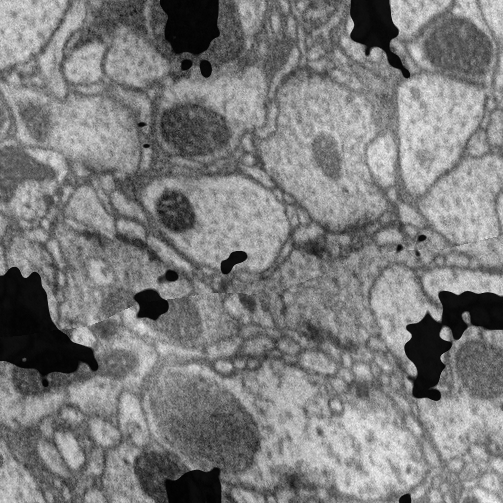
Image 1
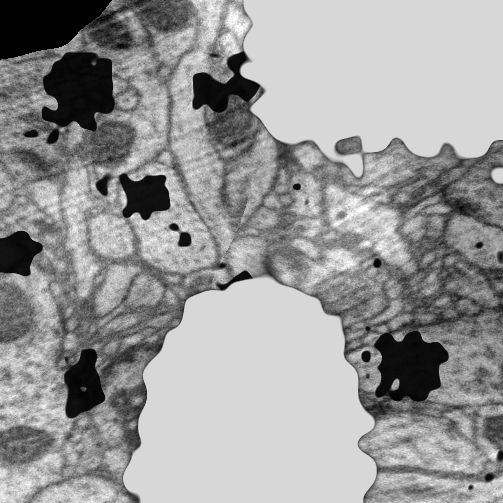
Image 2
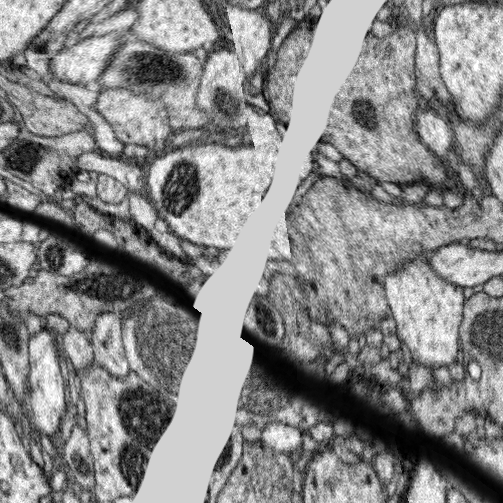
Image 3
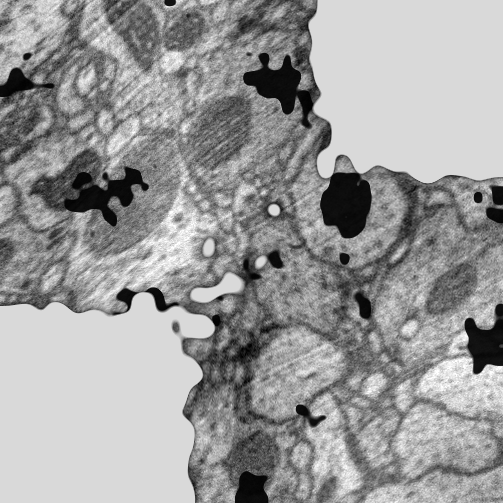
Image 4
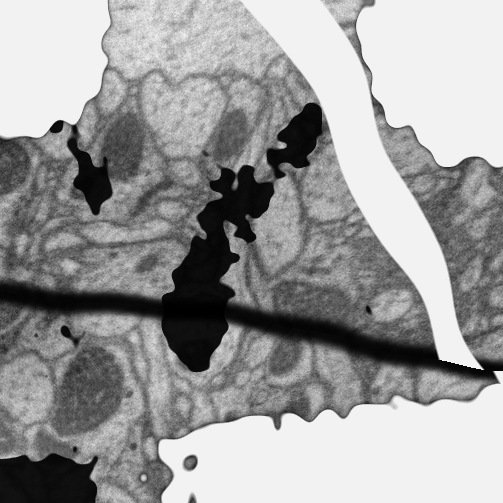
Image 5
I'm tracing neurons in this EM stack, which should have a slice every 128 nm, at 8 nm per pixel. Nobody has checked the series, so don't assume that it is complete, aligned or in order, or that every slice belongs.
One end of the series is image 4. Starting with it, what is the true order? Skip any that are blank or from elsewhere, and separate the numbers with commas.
4, 1, 3, 5, 2

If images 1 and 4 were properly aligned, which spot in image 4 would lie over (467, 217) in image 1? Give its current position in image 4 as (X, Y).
(422, 433)

